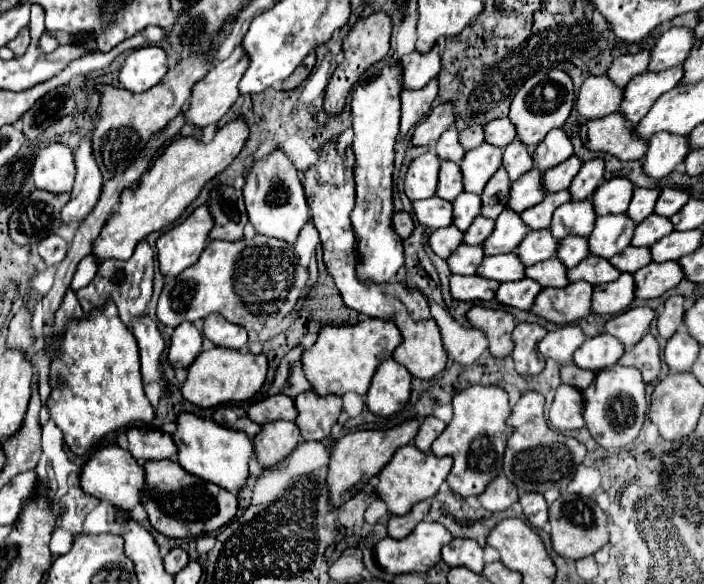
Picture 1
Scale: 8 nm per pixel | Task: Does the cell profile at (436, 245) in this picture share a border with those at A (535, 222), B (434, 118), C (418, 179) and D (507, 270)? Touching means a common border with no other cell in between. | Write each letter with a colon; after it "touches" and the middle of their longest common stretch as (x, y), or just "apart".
A: apart
B: apart
C: apart
D: apart

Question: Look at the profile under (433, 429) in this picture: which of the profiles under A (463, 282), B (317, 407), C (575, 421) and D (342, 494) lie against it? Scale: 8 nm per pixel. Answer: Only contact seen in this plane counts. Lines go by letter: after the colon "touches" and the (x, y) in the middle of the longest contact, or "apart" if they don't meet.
A: apart
B: apart
C: apart
D: touches (416, 434)

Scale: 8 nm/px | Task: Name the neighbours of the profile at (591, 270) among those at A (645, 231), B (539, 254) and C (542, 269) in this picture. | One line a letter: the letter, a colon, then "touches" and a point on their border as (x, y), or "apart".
A: apart
B: apart
C: touches (567, 277)

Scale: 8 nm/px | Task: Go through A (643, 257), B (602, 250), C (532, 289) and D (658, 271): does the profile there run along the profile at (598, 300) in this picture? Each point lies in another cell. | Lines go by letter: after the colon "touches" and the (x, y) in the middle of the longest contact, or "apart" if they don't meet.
A: touches (628, 273)
B: apart
C: apart
D: touches (633, 287)

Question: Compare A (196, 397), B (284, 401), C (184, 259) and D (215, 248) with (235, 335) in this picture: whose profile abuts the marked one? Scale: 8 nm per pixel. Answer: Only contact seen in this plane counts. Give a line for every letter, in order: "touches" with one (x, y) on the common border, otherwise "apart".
A: touches (228, 348)
B: apart
C: apart
D: touches (227, 320)

